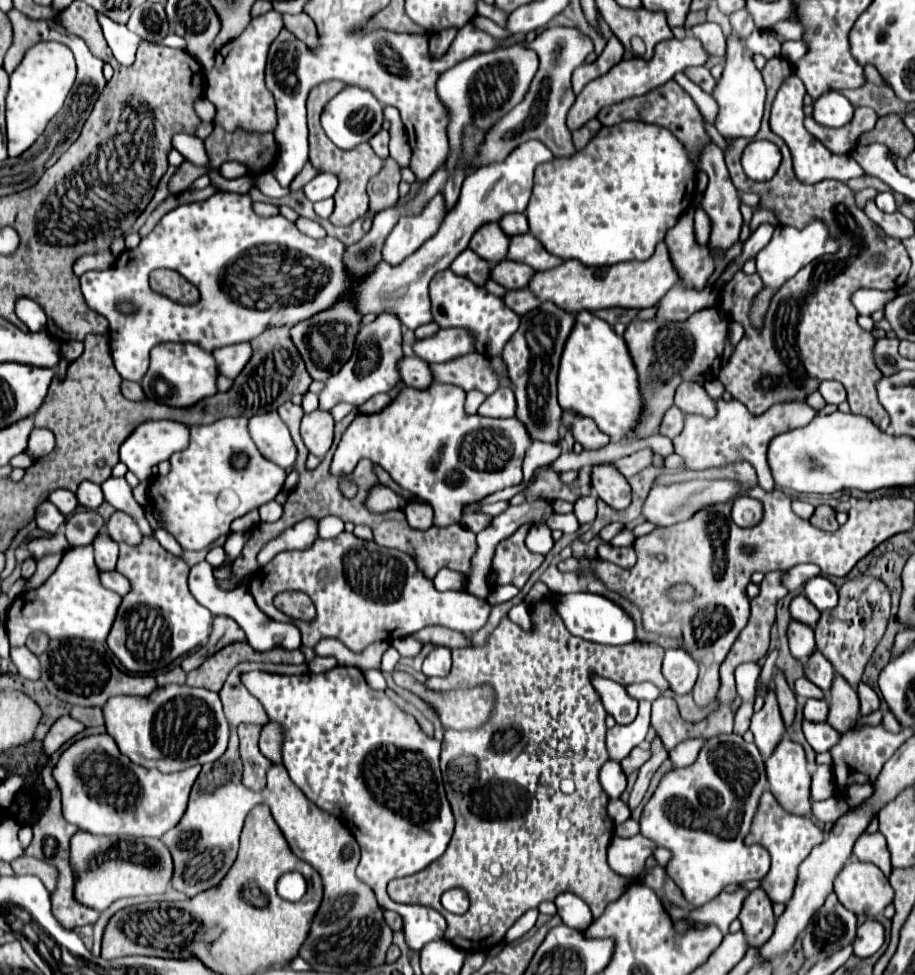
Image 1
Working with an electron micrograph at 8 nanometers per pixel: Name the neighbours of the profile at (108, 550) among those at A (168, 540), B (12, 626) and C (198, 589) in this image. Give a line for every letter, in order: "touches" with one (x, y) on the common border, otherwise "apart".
A: apart
B: touches (94, 558)
C: apart

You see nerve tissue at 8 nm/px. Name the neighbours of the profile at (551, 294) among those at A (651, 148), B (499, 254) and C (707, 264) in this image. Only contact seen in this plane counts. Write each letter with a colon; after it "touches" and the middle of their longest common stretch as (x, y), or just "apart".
A: touches (614, 264)
B: apart
C: touches (673, 262)

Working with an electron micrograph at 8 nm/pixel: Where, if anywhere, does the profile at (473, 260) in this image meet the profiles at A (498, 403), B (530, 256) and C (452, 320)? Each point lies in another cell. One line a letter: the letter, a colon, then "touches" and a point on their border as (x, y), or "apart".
A: apart
B: apart
C: touches (466, 277)

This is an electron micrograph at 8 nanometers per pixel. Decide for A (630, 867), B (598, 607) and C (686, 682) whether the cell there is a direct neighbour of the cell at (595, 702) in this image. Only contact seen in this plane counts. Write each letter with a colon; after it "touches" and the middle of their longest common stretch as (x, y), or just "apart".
A: touches (609, 865)
B: touches (580, 636)
C: touches (663, 673)

